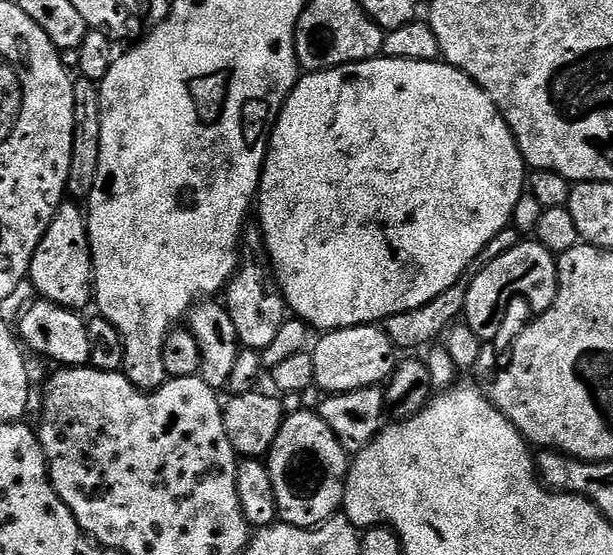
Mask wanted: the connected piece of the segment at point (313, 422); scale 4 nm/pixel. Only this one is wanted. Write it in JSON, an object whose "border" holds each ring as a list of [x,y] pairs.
{"border":[[[304,408],[298,414],[285,418],[279,434],[269,449],[268,464],[272,475],[272,487],[276,487],[276,507],[278,521],[281,524],[301,529],[317,529],[341,510],[346,490],[346,475],[350,471],[352,461],[344,451],[340,439],[336,439],[332,427],[324,423],[324,419],[317,411]]]}

